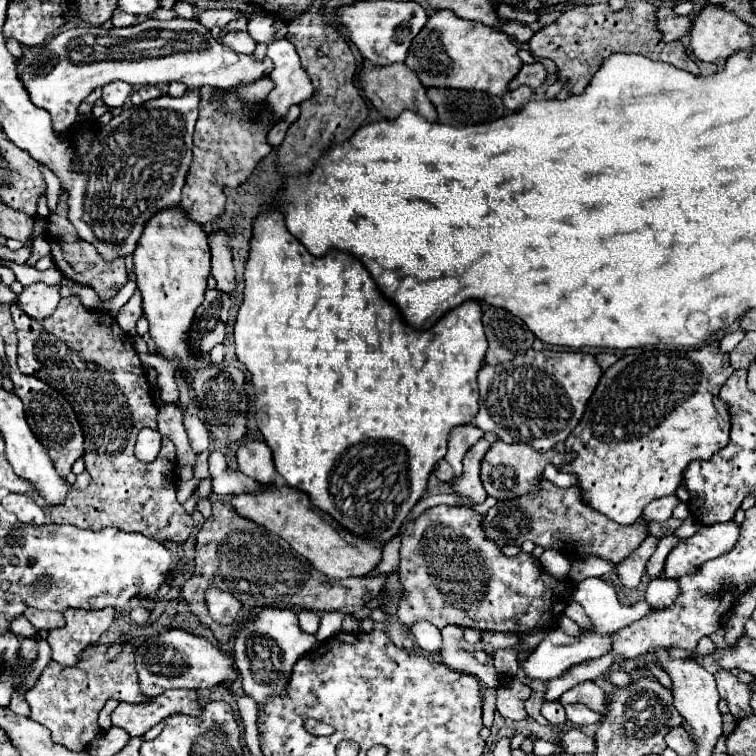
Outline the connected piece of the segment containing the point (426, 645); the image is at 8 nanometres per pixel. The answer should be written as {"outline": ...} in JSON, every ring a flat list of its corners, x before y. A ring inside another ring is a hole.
{"outline":[[416,621,412,625,406,625,406,631,414,637,416,645,422,649,422,651,428,651,430,657,436,657,438,651,440,651,440,645,442,645,442,635,440,631,428,623,428,621]]}

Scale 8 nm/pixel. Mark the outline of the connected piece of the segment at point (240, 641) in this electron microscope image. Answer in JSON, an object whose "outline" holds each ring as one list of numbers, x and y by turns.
{"outline":[[264,609,238,629,234,661,248,697,262,705,272,695,284,695,296,659,304,657,316,645,316,637,302,633,296,613,288,609]]}

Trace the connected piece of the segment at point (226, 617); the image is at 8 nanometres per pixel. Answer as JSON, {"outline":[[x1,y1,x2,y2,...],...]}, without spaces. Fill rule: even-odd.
{"outline":[[210,587,206,591,206,601,208,601,208,609,210,609,210,615,222,623,222,625,232,625,236,615,242,609,242,603,238,599,234,599,230,593,224,593,224,591,218,591,214,587]]}

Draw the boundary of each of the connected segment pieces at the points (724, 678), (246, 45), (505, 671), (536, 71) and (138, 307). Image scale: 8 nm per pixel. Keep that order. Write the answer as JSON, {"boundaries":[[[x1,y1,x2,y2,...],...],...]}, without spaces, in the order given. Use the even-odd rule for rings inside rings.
{"boundaries":[[[724,669,716,673,716,681,718,681,718,693,728,703,728,709,734,717,742,719,752,715,750,689,746,683,740,683,730,671,724,671]],[[230,31,224,35,222,43,236,53,252,53,256,49,256,41,246,31]],[[502,649,496,651,494,657,494,667,500,675,508,675,510,679,516,679,516,671,518,671,518,651,516,649]],[[542,63,522,65,522,69,518,71,518,75,510,81,508,91,510,91,510,89,516,89,516,87,520,87,520,85,528,85,528,87,536,89,536,87,540,87,540,85,546,81,546,77,548,77,548,73,546,73,546,69,544,69]],[[136,291,132,297,130,297,130,301,120,309,120,313,118,313,118,317,116,317,116,321,118,321,118,325,122,327,122,331,124,333,128,333,128,335,136,335,136,321,142,317,142,297,140,297,140,293]]]}

